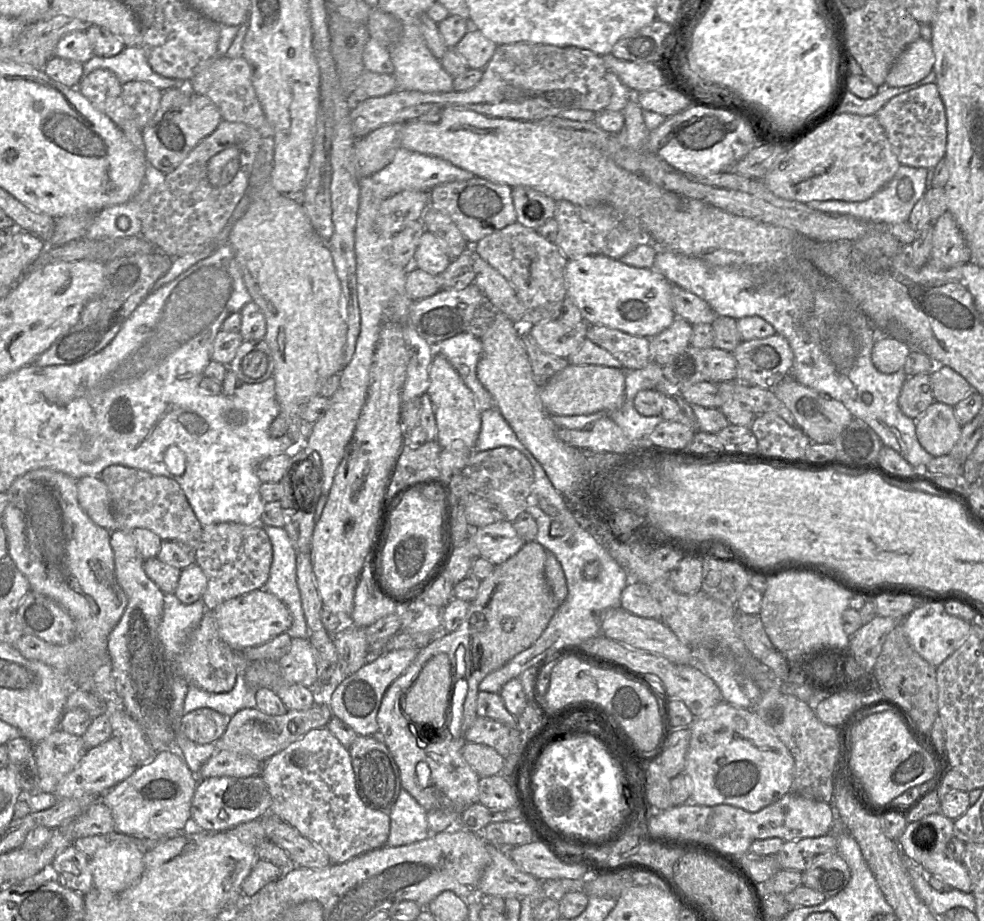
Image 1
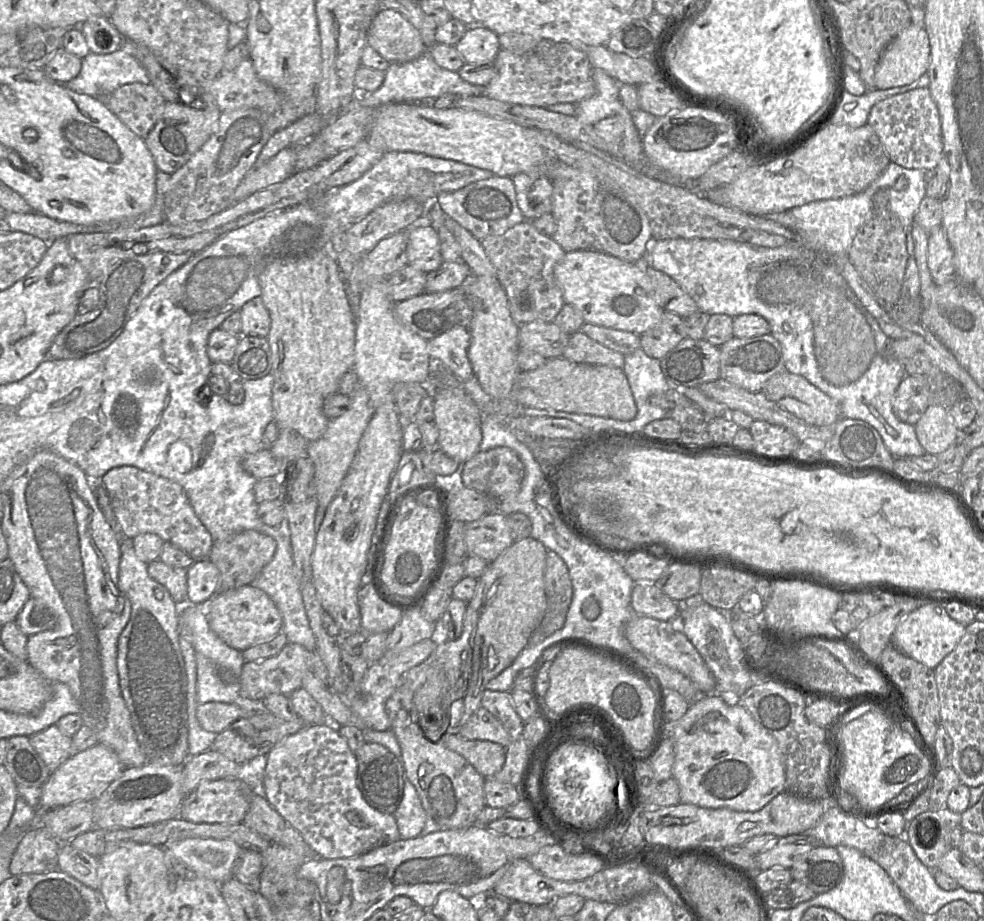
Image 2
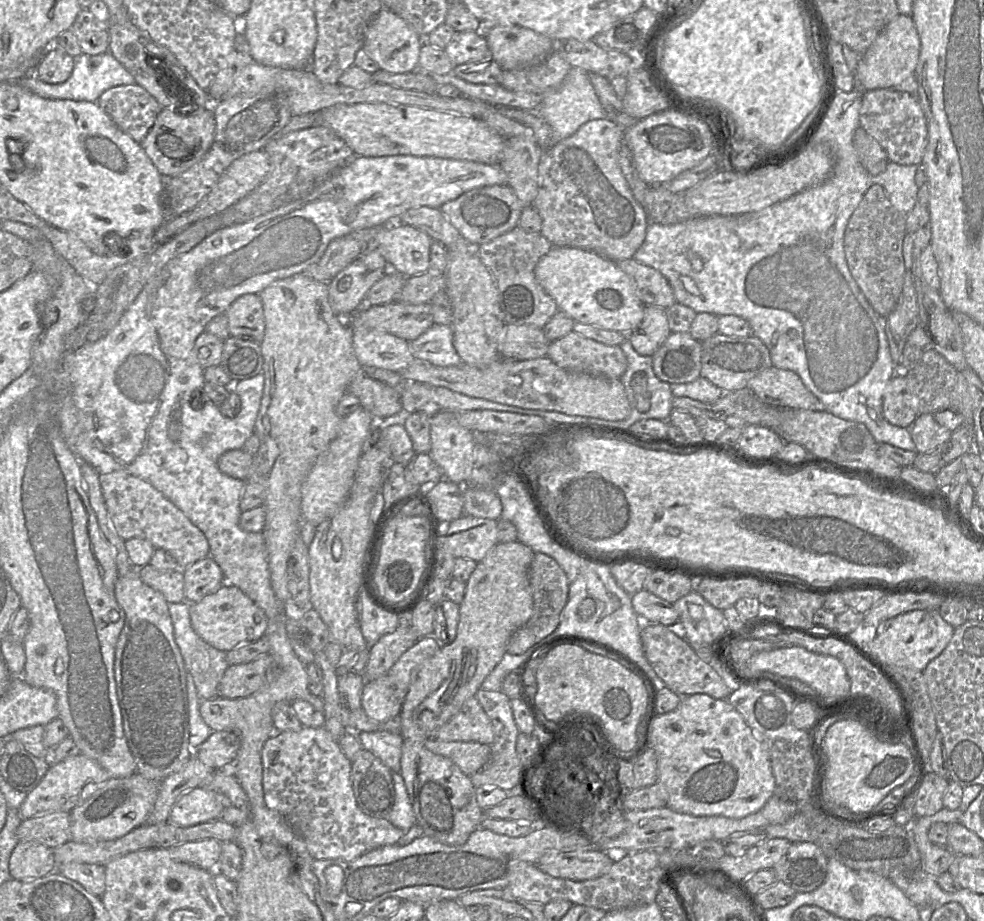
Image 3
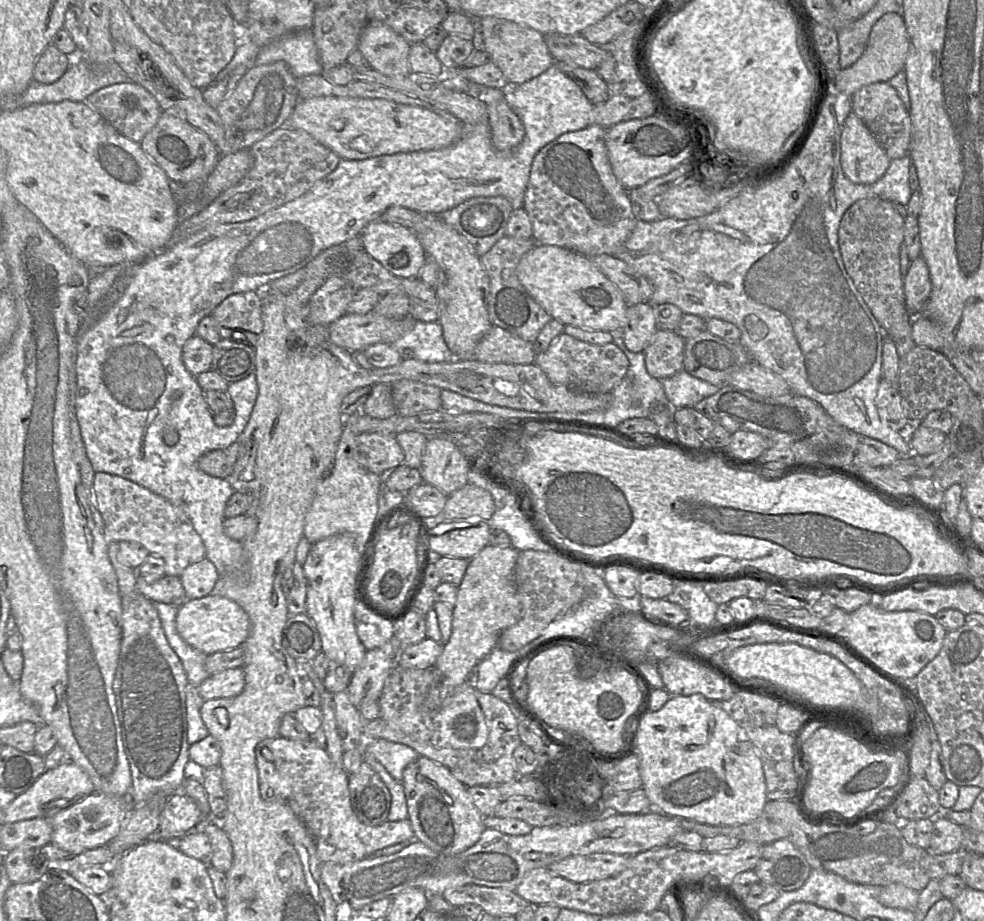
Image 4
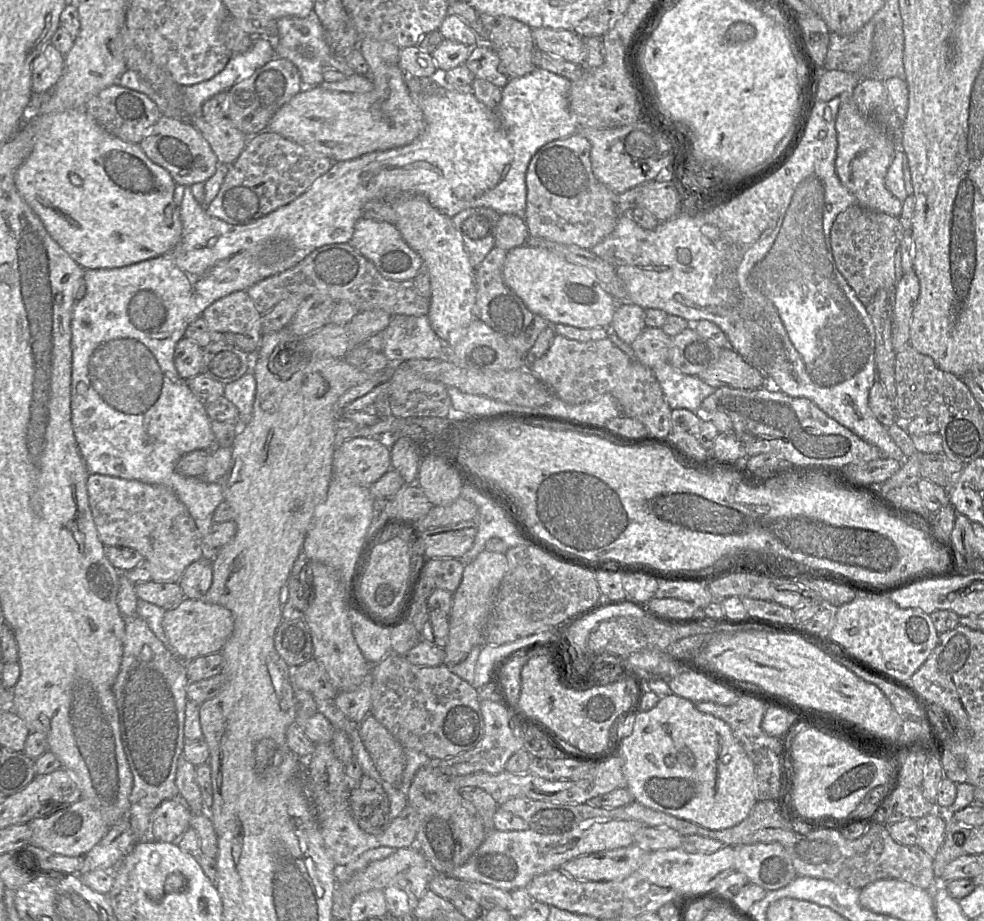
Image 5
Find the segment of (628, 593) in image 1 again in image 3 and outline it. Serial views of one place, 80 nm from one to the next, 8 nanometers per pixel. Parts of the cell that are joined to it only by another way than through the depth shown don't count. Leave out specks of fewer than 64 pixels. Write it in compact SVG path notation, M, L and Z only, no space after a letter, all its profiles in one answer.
M642 589L631 596L633 609L644 623L674 626L678 622L679 613L672 603L646 589Z

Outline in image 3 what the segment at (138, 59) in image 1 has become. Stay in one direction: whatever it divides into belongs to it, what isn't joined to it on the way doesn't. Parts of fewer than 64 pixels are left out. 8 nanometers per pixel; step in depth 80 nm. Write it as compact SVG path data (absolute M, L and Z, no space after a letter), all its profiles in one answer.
M108 51L96 55L82 53L74 57L74 59L73 71L70 77L63 83L45 83L35 75L27 75L16 81L22 87L43 98L88 102L97 102L99 97L112 87L135 84L135 79L132 74Z

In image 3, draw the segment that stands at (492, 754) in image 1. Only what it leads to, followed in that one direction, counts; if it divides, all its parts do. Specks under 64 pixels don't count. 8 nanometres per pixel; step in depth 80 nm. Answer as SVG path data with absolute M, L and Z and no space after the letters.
M427 739L425 747L452 760L468 776L478 772L490 759L491 746L479 742Z

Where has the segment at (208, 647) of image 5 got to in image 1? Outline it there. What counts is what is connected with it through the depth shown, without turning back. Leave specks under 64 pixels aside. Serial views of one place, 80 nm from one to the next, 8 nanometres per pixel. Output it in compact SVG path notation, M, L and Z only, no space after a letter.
M265 588L227 600L215 608L215 613L221 639L237 651L263 645L287 633L292 625L287 606Z

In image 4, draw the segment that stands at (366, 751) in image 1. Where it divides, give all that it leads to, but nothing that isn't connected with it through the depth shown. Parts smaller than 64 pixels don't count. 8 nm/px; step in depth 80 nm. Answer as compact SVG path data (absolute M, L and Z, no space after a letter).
M367 762L349 774L349 792L352 809L362 823L378 826L388 821L390 792Z

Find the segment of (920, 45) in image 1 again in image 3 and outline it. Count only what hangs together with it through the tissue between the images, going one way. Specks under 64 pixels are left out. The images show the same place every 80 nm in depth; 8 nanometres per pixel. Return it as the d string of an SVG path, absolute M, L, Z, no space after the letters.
M899 14L860 57L854 74L855 89L889 89L914 76L920 54L920 38L911 16Z

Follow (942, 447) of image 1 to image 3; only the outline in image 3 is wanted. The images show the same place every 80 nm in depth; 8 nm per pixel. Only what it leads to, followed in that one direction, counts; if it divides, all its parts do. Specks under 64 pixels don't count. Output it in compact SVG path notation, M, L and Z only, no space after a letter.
M933 413L922 414L914 422L911 436L919 454L938 451L946 444L952 435L952 431L940 425Z

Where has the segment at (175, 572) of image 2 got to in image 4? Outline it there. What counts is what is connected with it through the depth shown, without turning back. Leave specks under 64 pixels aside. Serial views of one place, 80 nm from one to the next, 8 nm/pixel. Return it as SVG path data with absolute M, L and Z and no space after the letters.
M137 574L136 591L151 601L176 607L181 606L187 600L185 590L178 576L164 575L152 580Z

